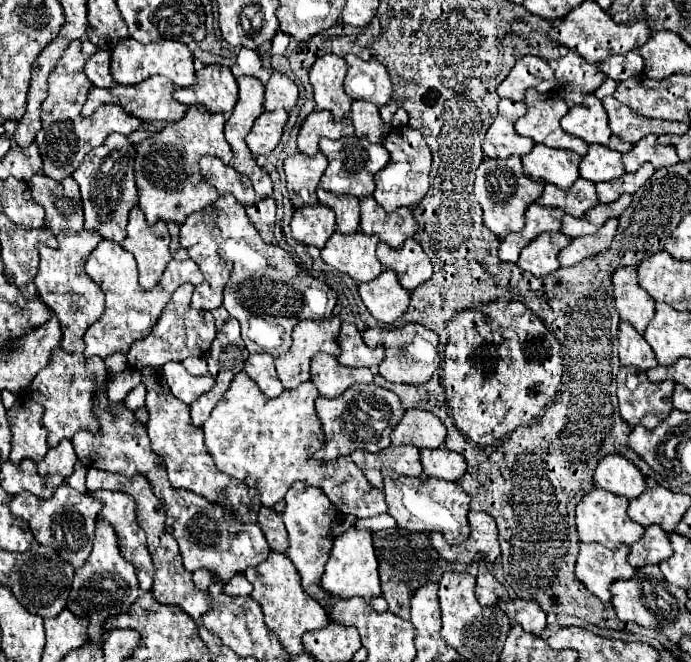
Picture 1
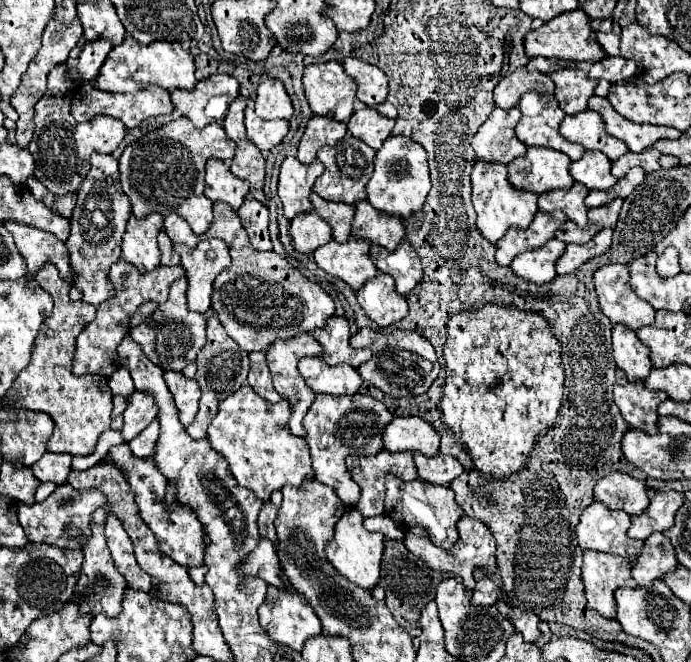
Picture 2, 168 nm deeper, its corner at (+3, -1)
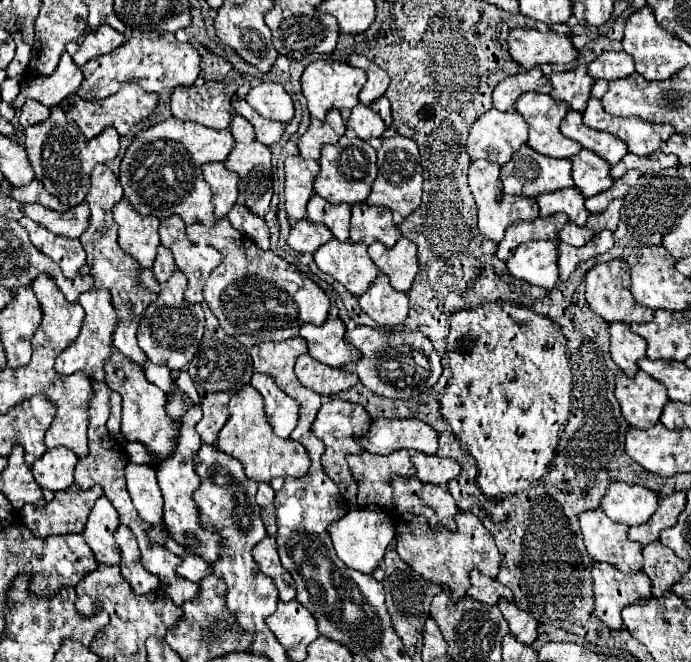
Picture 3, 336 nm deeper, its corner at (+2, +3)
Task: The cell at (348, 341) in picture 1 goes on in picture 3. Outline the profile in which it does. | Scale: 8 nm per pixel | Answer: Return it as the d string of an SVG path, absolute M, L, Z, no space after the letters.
M327 317L319 327L305 323L299 329L299 337L305 339L307 353L329 367L341 367L361 357L361 353L345 341L345 325L339 317Z

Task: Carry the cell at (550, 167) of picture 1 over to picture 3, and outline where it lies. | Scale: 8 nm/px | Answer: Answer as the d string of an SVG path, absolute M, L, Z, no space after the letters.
M523 145L519 151L515 151L511 161L501 167L501 183L503 183L503 193L521 195L521 197L537 197L541 193L573 187L571 161L569 159L543 157L537 151L533 151L531 147Z

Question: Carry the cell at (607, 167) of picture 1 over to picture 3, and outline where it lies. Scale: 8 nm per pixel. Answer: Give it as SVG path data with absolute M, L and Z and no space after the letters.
M581 149L579 155L571 157L571 163L575 187L581 191L583 197L599 195L613 185L613 179L609 177L609 163L593 155L591 151Z

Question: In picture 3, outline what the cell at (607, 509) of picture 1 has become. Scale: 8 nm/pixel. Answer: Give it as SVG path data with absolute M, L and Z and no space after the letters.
M601 509L581 513L579 521L587 553L593 561L609 563L623 573L641 571L641 545L627 539L627 525L611 521Z

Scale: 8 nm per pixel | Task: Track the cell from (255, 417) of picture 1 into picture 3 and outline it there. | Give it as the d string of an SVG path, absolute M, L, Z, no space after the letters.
M251 385L243 387L243 391L231 397L229 411L231 417L219 433L217 449L239 459L249 479L269 483L275 477L303 477L309 471L309 455L305 447L293 439L279 439L273 433L263 413L263 397L259 395L259 391L255 391Z

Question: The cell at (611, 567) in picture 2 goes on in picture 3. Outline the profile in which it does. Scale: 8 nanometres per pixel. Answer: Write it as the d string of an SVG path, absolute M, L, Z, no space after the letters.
M595 563L591 573L595 581L595 615L609 629L623 629L623 607L651 597L651 581L643 571L621 573L609 563Z

